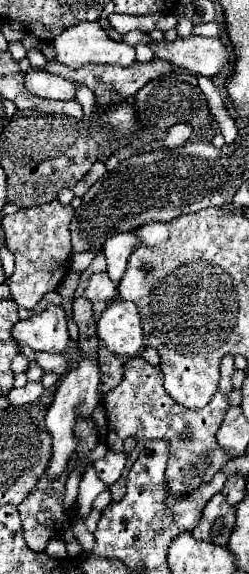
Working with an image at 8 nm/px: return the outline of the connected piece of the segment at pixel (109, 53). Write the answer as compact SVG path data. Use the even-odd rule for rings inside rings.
M79 22L77 26L69 26L53 40L53 48L57 60L71 68L81 68L89 62L119 66L135 62L135 48L125 42L111 40L97 22Z

